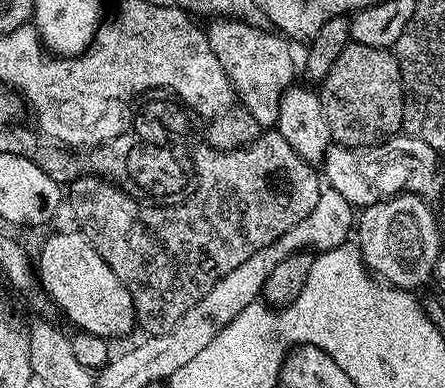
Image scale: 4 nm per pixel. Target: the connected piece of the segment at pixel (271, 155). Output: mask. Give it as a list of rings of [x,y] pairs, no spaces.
[[[263,132],[251,144],[238,150],[216,150],[207,144],[194,149],[191,154],[191,170],[195,175],[195,185],[191,193],[178,206],[146,204],[138,202],[120,186],[103,177],[86,176],[68,183],[67,210],[77,221],[76,229],[103,256],[107,268],[119,276],[119,280],[131,292],[135,304],[137,326],[145,329],[146,335],[167,332],[181,319],[187,308],[195,308],[227,272],[239,268],[247,256],[255,256],[261,248],[267,248],[315,204],[323,189],[322,179],[312,165],[302,160],[299,152],[283,140],[280,132]]]

